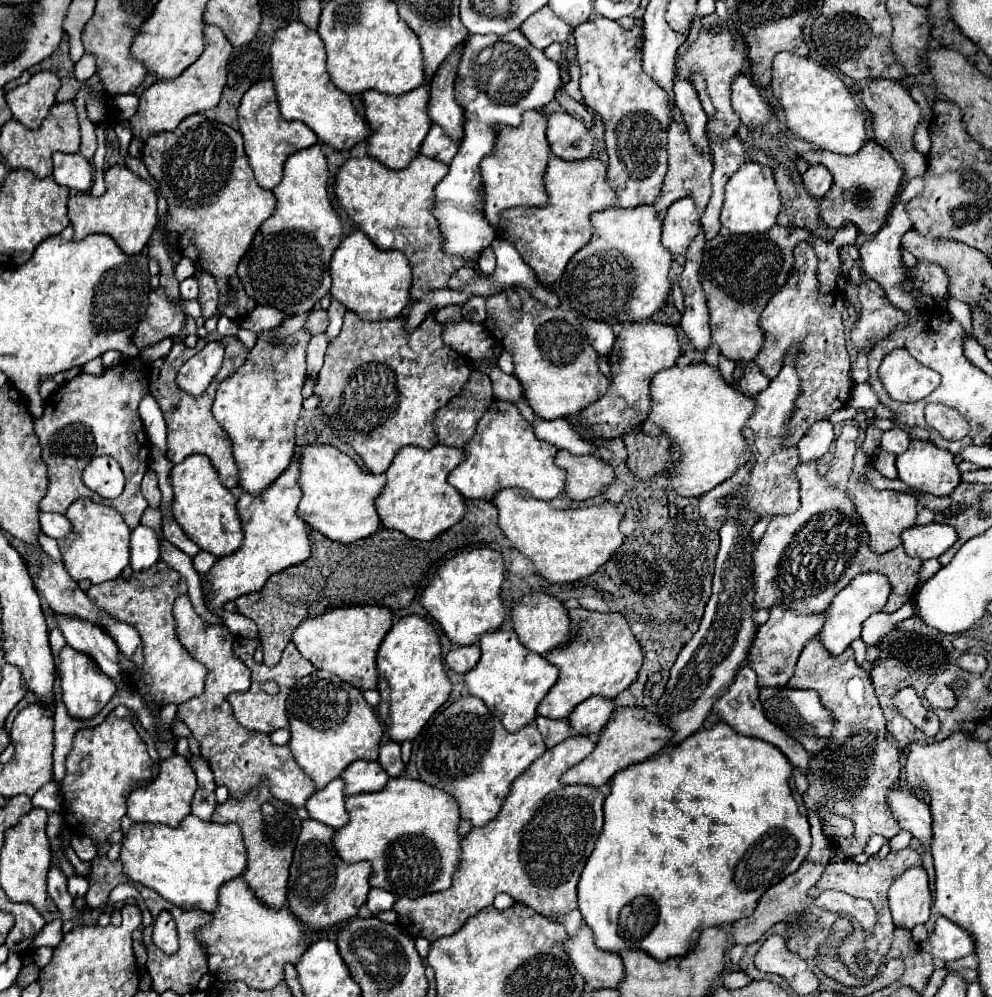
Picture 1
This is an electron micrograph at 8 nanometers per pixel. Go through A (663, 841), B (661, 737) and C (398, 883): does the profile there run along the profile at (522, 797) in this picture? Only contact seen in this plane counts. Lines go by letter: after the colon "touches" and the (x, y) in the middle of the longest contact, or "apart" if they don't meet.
A: touches (590, 854)
B: touches (577, 764)
C: touches (439, 890)

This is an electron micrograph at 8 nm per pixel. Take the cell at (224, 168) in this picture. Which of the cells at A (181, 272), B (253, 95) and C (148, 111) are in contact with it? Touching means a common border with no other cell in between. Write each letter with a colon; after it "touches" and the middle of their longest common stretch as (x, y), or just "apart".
A: touches (190, 259)
B: touches (250, 164)
C: touches (175, 127)

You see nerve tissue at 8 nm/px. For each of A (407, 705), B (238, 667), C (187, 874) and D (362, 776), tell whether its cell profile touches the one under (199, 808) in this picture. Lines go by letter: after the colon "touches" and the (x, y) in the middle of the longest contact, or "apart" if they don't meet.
A: apart
B: touches (211, 769)
C: touches (200, 818)
D: apart

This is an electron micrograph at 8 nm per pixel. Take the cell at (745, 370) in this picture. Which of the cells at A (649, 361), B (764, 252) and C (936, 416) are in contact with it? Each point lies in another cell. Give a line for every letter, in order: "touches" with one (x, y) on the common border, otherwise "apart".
A: apart
B: touches (736, 360)
C: apart

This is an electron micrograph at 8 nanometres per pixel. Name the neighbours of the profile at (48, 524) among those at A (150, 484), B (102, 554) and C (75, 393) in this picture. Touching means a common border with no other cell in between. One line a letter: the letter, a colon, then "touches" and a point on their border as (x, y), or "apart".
A: apart
B: touches (70, 528)
C: touches (53, 512)

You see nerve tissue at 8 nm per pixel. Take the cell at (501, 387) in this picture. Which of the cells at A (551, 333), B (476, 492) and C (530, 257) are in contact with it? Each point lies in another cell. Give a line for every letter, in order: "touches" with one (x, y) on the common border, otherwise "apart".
A: touches (521, 386)
B: touches (505, 400)
C: apart

